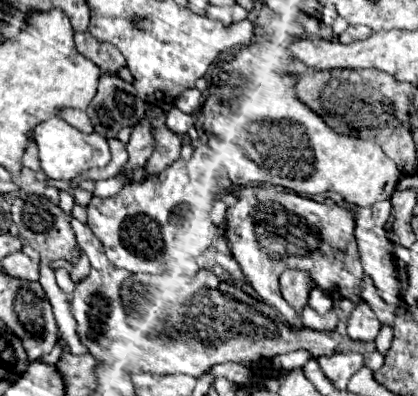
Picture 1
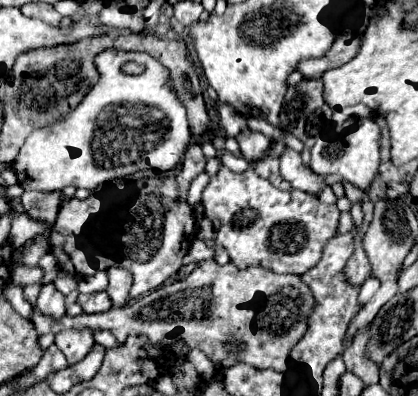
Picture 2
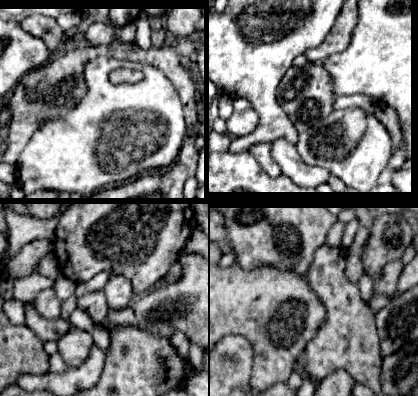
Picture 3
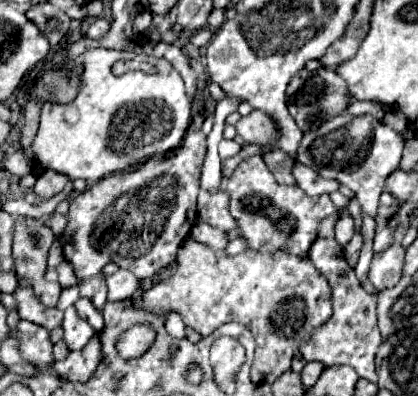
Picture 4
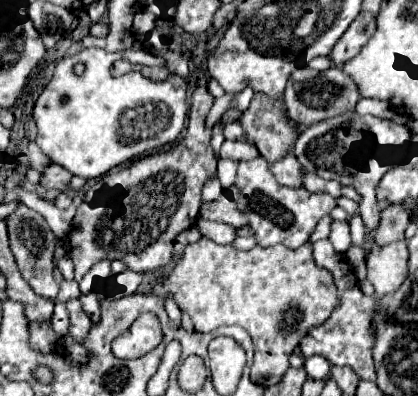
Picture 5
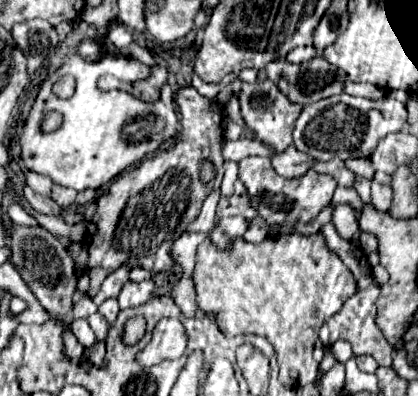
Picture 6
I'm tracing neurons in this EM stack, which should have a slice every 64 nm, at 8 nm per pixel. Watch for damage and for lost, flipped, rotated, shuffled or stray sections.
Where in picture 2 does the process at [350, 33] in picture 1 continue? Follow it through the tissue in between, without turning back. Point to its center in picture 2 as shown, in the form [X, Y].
[39, 11]

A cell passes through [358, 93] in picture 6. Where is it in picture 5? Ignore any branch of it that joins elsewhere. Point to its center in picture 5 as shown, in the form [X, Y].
[376, 108]

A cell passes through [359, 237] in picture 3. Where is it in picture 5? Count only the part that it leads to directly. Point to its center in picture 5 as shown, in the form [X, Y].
[355, 255]

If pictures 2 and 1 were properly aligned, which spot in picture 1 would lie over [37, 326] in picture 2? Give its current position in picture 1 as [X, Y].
[378, 343]

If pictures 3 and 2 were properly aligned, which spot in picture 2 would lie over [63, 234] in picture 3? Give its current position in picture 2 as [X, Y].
[63, 227]

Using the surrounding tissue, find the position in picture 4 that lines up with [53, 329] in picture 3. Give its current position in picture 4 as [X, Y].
[54, 323]

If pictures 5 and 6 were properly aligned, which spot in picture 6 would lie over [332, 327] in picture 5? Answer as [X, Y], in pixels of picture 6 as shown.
[347, 316]

